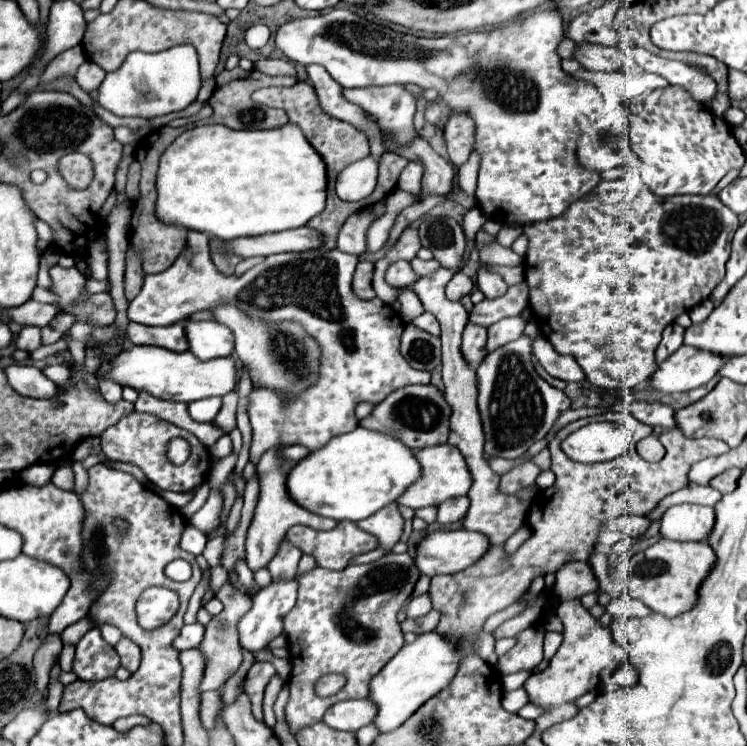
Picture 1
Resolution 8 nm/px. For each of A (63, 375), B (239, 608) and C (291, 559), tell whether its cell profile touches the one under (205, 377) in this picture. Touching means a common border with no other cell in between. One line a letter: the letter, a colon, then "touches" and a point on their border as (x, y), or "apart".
A: apart
B: apart
C: apart

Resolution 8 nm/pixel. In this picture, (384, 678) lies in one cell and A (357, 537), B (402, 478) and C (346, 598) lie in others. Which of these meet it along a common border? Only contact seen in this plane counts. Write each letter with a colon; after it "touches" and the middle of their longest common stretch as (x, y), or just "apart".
A: apart
B: apart
C: touches (381, 669)

